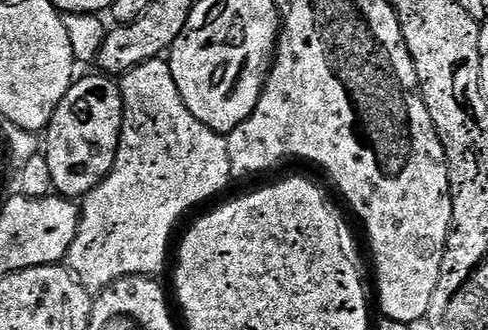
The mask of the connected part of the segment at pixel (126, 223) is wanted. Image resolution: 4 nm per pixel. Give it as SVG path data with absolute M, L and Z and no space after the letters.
M159 57L148 61L144 65L140 65L136 69L132 69L127 75L121 76L120 86L122 89L122 125L124 129L118 138L118 156L109 177L95 191L85 196L84 202L80 207L78 232L72 241L70 252L64 260L65 266L72 272L74 278L91 293L101 293L106 288L111 287L116 281L127 279L130 275L161 276L161 271L166 267L166 250L170 247L170 234L173 233L174 226L181 221L182 215L188 214L193 207L200 206L205 199L210 199L213 195L220 194L229 185L230 179L232 180L228 145L225 138L219 135L218 132L208 129L208 125L204 125L196 117L192 117L188 105L184 105L184 101L180 97L180 89L176 89L176 81L170 72L170 64L165 58Z

